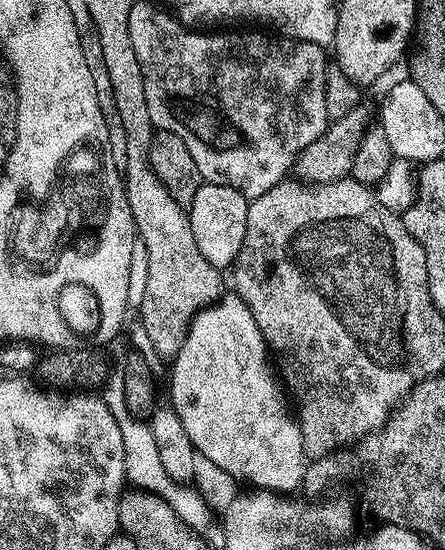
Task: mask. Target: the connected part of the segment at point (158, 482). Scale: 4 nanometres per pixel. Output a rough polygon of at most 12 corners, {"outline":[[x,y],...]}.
{"outline":[[121,374],[100,397],[124,437],[127,480],[168,501],[190,527],[212,512],[193,486],[168,477],[149,422],[124,401]]}

